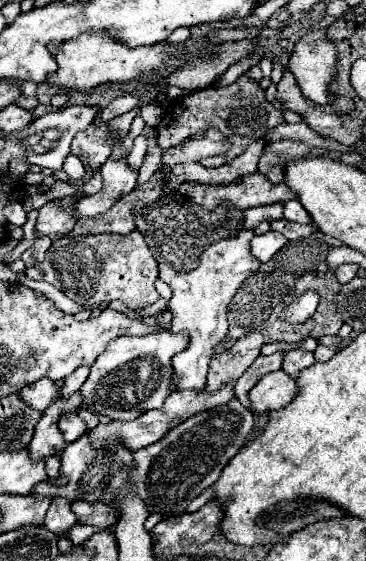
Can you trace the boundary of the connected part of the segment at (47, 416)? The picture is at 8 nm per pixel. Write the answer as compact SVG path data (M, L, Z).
M76 392L68 400L62 400L62 398L56 400L56 404L52 404L52 408L48 408L48 412L42 414L40 422L36 424L34 438L32 438L30 446L28 446L28 456L30 456L32 462L38 462L38 460L42 460L46 456L52 456L52 454L60 452L66 446L64 438L60 436L60 430L56 428L56 422L64 412L76 410L80 406L82 406L80 392Z

